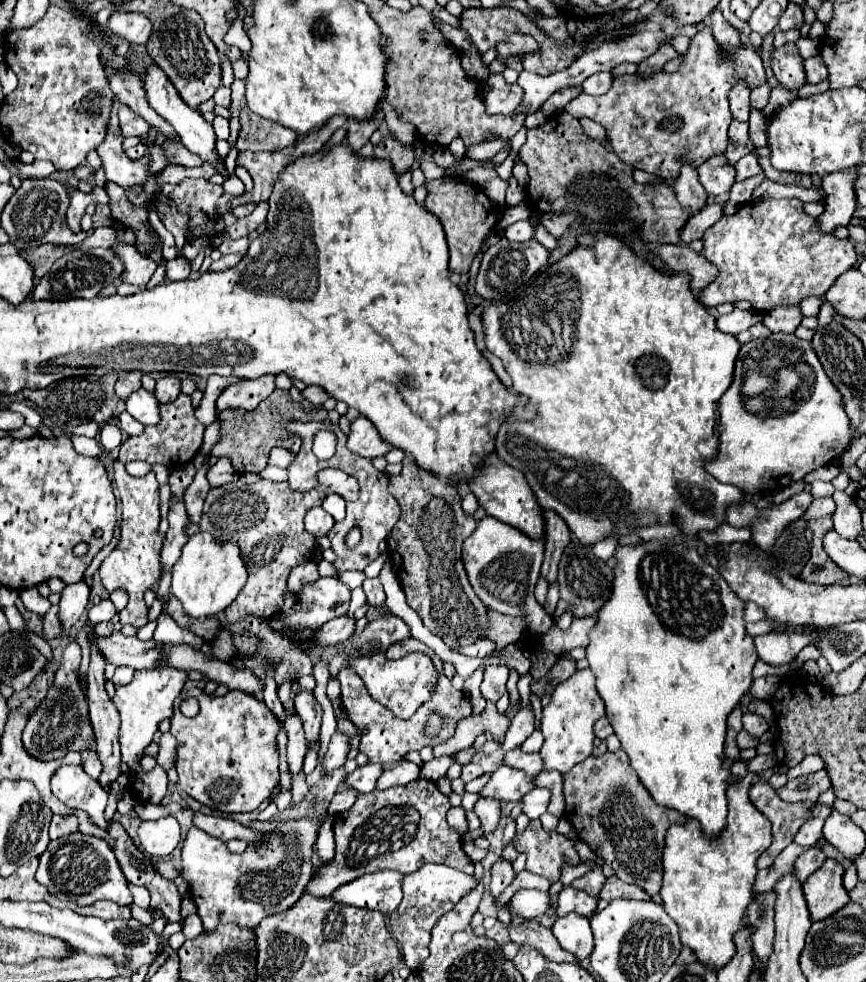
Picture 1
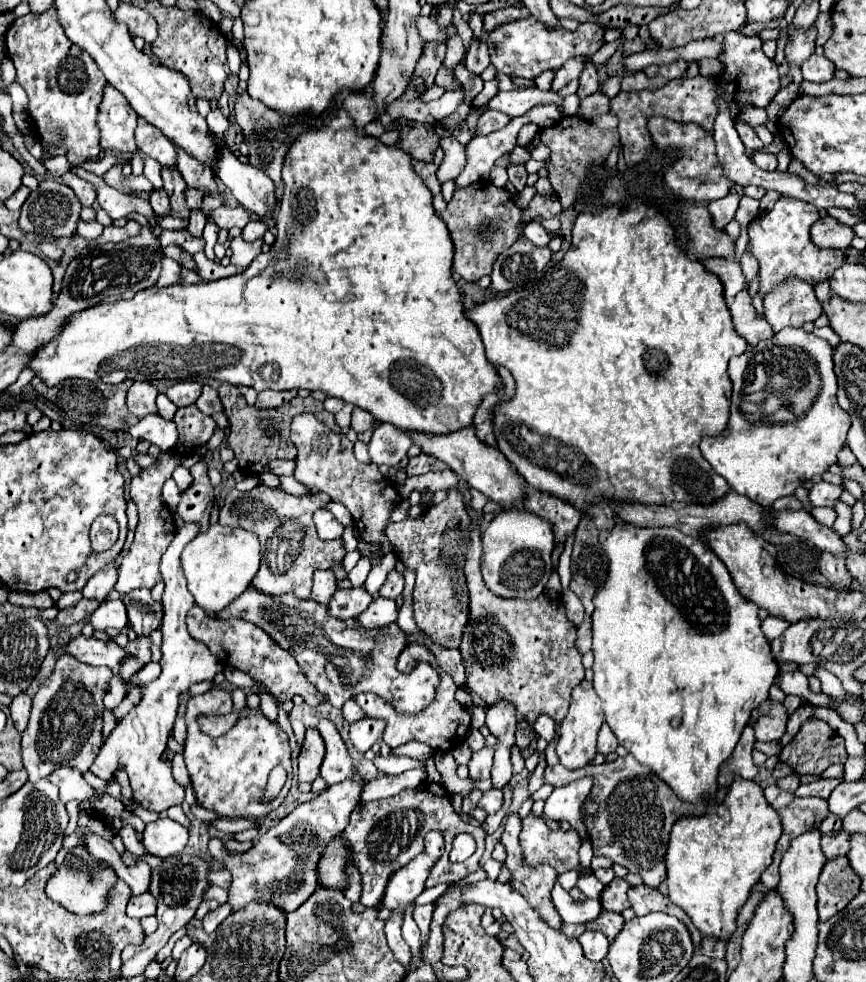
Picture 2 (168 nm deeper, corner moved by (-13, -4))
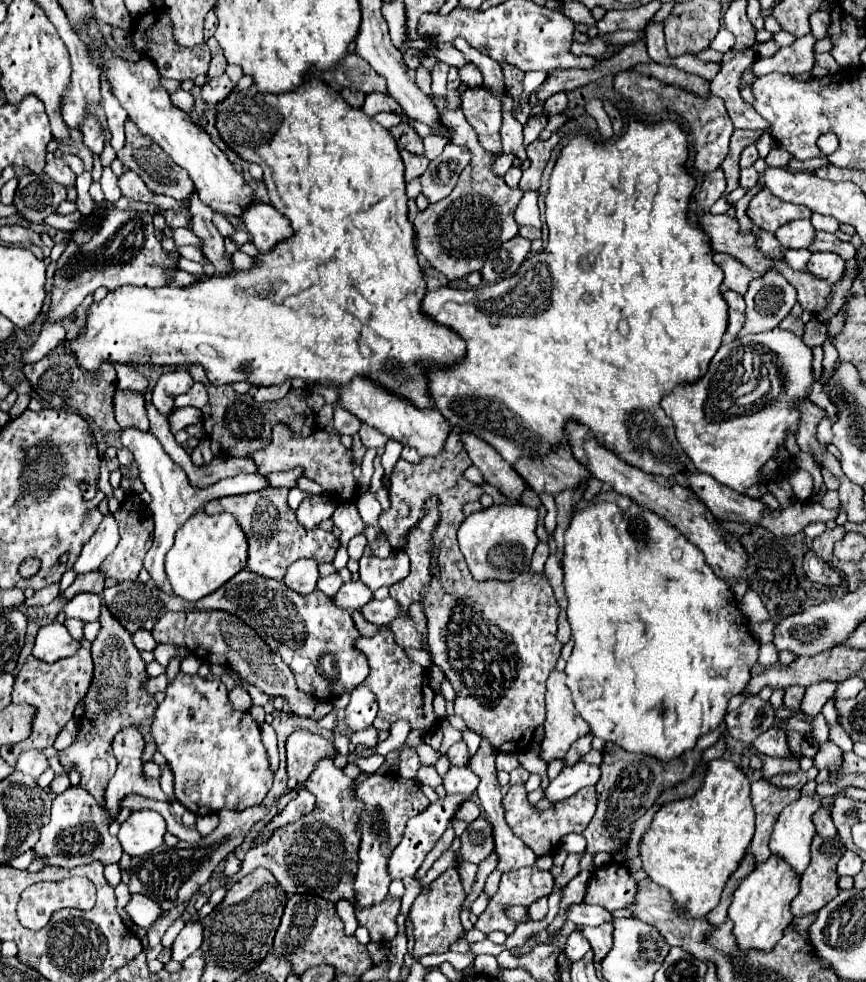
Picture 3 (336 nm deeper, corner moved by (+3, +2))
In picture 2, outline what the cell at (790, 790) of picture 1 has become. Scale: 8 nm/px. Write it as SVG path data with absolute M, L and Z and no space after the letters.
M816 779L808 785L800 785L796 789L796 795L798 797L822 797L822 799L828 799L828 795L834 791L834 787L838 785L840 781L838 779Z

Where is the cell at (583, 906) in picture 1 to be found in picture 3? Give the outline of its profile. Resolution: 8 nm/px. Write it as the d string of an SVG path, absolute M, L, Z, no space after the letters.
M602 923L598 927L584 925L580 931L590 941L590 947L592 947L592 953L594 953L594 961L600 963L606 957L608 949L612 947L612 923Z

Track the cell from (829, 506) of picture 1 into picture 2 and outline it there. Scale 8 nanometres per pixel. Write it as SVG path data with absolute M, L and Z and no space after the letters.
M814 507L814 509L812 509L812 517L814 517L818 523L828 525L828 527L832 527L834 521L836 521L836 513L834 513L832 507Z

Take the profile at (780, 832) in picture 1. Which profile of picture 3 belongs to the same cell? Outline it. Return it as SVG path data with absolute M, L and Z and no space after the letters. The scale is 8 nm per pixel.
M758 779L752 783L752 805L756 811L756 833L750 843L750 853L754 855L756 865L764 863L768 853L768 839L772 833L772 825L782 813L786 805L796 801L800 797L800 791L796 789L780 789L772 785L770 781Z

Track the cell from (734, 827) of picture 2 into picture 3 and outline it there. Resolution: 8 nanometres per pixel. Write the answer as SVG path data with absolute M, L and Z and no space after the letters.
M714 759L708 765L706 779L702 787L688 799L672 801L660 807L654 815L650 831L644 833L640 843L640 859L648 877L668 889L674 905L686 917L706 917L718 903L726 881L738 869L740 861L748 853L748 845L754 835L754 809L750 803L750 781L742 769L738 769L730 759Z

